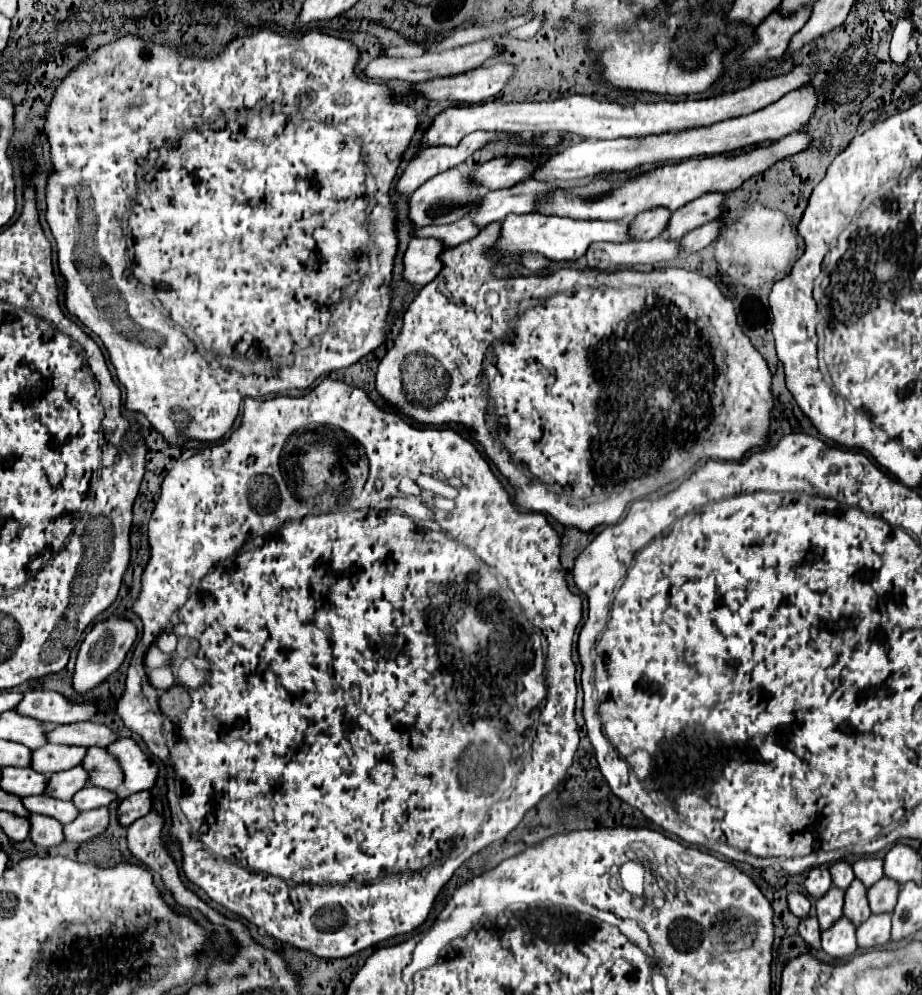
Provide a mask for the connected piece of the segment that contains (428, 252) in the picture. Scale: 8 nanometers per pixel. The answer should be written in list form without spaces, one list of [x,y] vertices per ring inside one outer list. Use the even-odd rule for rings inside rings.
[[[434,238],[410,240],[410,244],[404,252],[404,260],[402,260],[404,282],[412,284],[416,290],[426,286],[442,268],[442,264],[438,260],[438,254],[442,252],[442,248],[444,246]]]

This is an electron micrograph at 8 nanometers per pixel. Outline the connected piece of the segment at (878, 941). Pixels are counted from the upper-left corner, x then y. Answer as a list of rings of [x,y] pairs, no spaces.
[[[872,914],[858,930],[856,940],[860,950],[876,950],[890,940],[890,914]]]

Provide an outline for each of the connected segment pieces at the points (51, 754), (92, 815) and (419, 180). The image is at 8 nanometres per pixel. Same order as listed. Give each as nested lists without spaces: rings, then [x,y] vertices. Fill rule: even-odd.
[[[46,744],[38,750],[32,750],[32,768],[36,772],[54,774],[68,768],[74,768],[82,762],[86,748],[82,746],[60,746],[60,744]]]
[[[108,808],[80,812],[72,824],[64,824],[64,840],[66,842],[86,842],[102,834],[106,826],[108,826]]]
[[[472,132],[468,134],[458,146],[434,146],[420,150],[406,166],[406,170],[396,180],[396,196],[408,198],[416,188],[420,188],[426,180],[432,176],[446,172],[450,168],[456,168],[458,164],[466,162],[478,148],[482,148],[486,142],[502,138],[508,134],[496,134],[496,132]]]

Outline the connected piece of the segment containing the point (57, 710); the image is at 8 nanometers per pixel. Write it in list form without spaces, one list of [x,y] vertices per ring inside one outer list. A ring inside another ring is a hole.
[[[28,690],[24,692],[24,698],[14,710],[20,716],[28,716],[28,718],[40,720],[46,726],[52,726],[52,724],[70,724],[70,722],[90,720],[96,714],[96,704],[66,700],[58,692]]]

